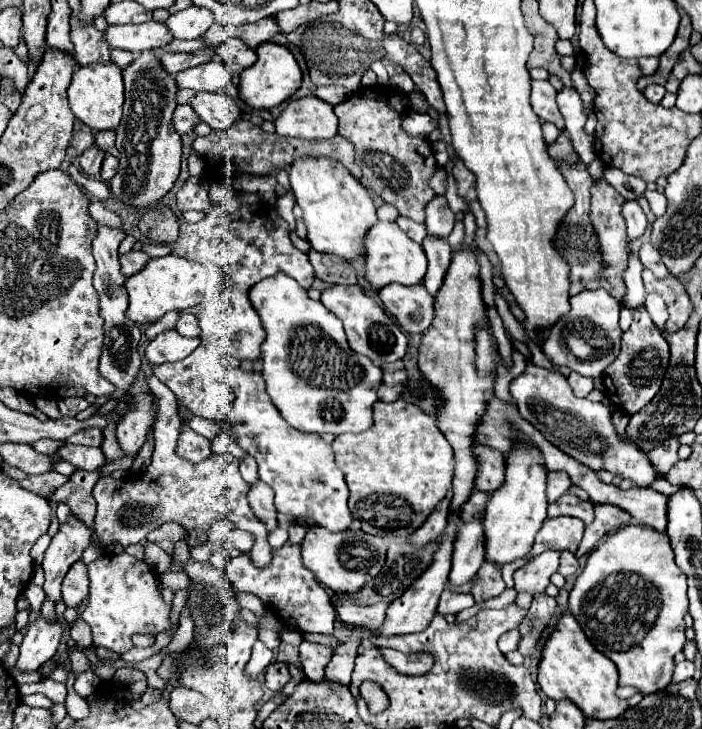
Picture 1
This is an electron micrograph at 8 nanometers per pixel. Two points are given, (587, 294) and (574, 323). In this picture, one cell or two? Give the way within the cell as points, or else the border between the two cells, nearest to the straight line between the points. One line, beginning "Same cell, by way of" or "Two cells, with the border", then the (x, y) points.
Same cell, by way of (579, 309)

